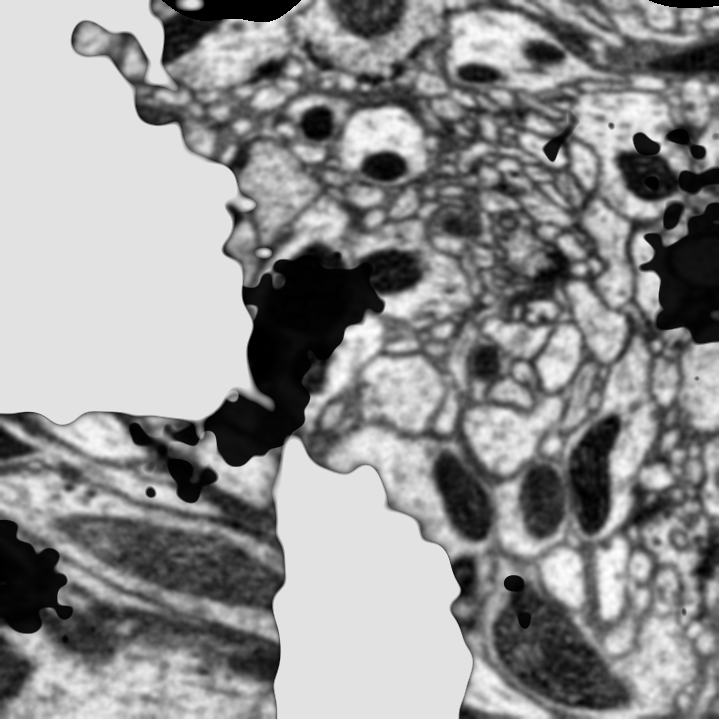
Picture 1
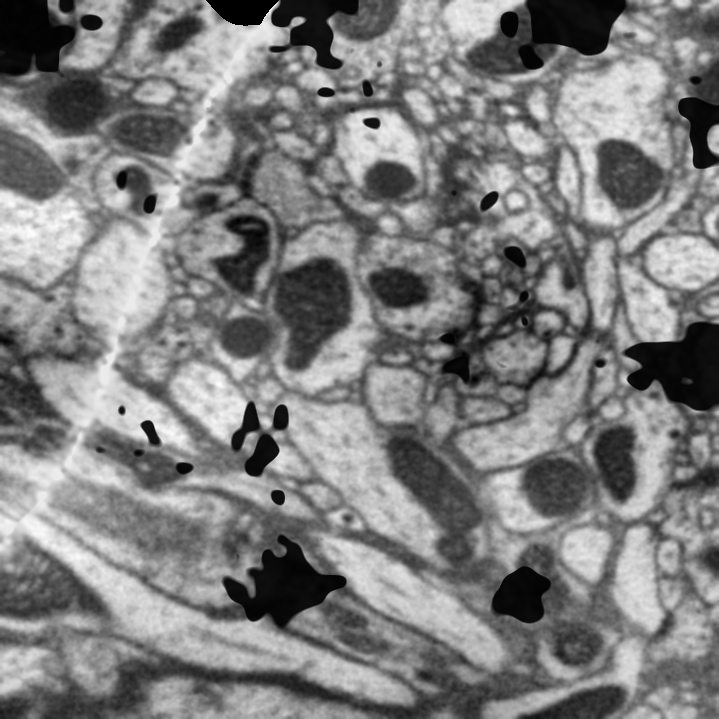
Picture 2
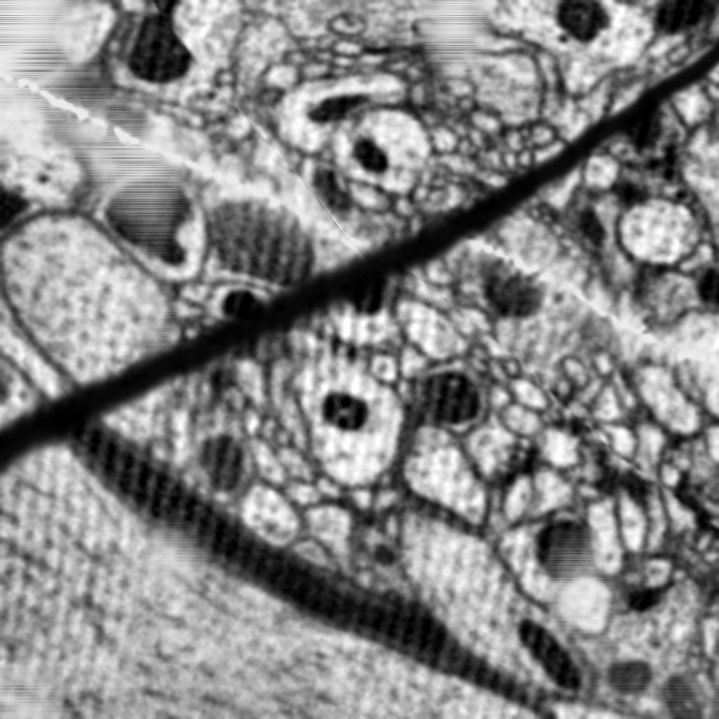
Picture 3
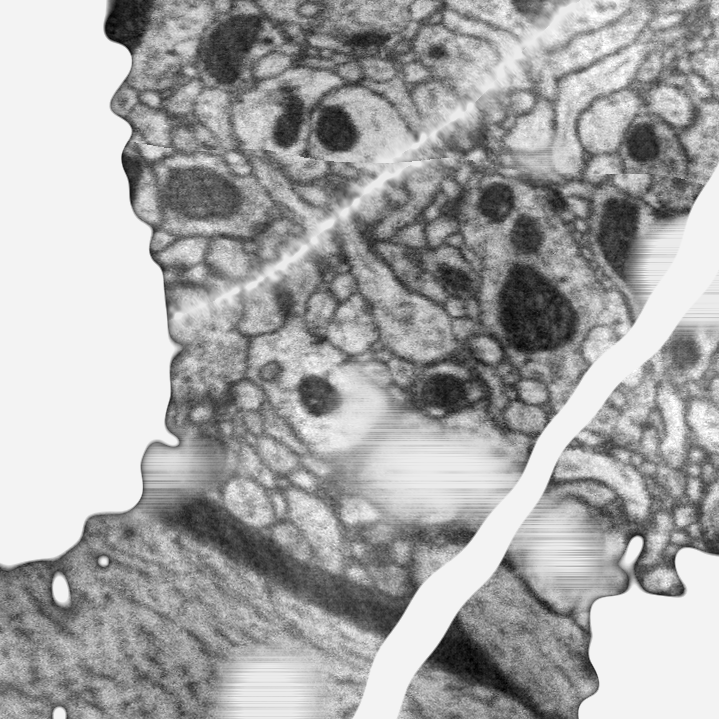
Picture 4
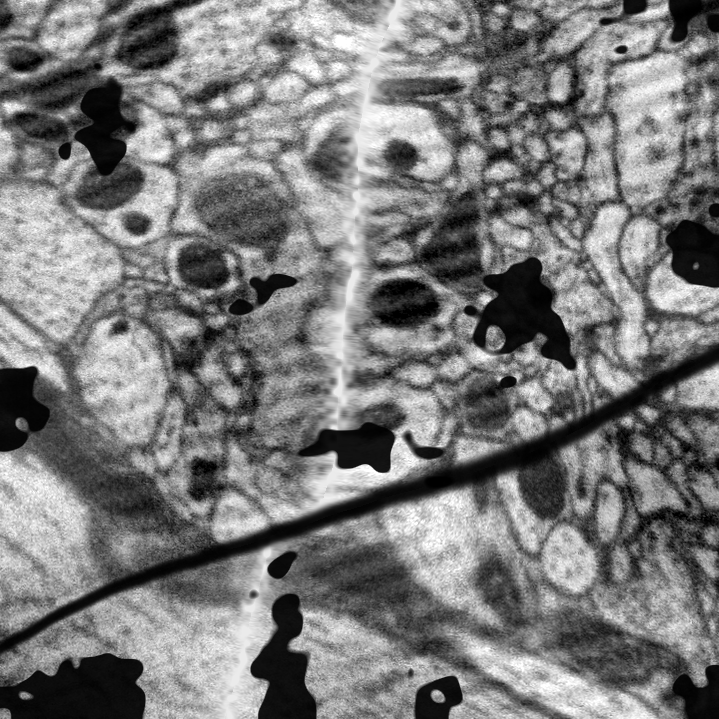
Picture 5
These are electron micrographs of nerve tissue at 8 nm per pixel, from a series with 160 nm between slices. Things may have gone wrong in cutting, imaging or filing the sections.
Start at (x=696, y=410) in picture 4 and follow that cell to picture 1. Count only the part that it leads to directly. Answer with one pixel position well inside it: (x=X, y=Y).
(x=607, y=332)

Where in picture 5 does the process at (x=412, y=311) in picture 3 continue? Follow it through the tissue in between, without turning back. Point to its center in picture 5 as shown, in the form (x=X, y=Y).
(x=482, y=356)

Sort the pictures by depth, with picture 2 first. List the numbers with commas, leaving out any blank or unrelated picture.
2, 1, 5, 3, 4

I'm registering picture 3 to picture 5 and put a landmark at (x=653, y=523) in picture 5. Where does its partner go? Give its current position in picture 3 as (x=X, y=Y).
(x=682, y=558)

